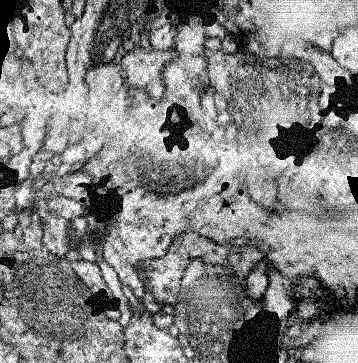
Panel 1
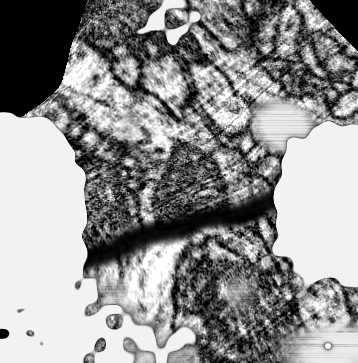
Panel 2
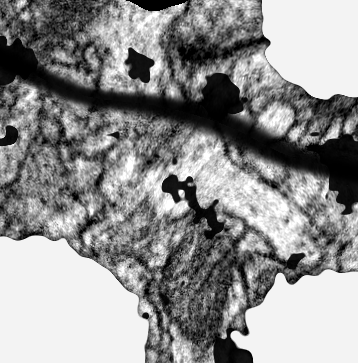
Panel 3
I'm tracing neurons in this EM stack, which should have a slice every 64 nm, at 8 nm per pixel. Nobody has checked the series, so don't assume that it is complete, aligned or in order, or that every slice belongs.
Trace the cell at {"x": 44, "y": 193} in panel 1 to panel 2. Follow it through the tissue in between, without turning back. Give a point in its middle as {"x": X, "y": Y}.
{"x": 271, "y": 168}

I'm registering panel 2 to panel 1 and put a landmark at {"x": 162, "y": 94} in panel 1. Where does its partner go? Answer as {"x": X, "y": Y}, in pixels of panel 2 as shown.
{"x": 178, "y": 122}

